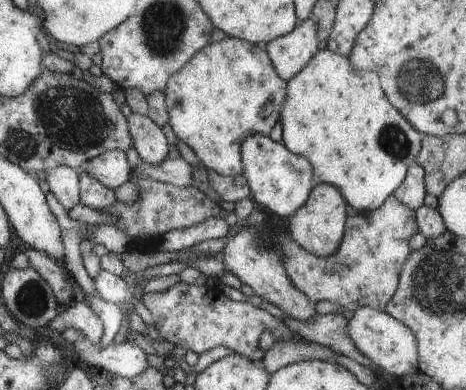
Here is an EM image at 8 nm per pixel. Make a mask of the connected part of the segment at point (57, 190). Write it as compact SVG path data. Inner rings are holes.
M60 166L50 170L45 186L67 210L80 204L78 171L73 168Z

